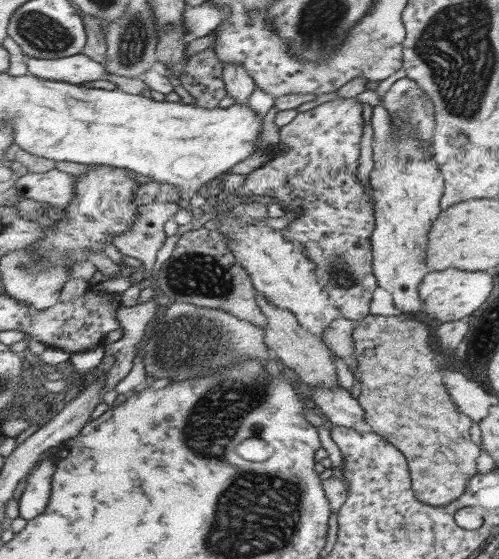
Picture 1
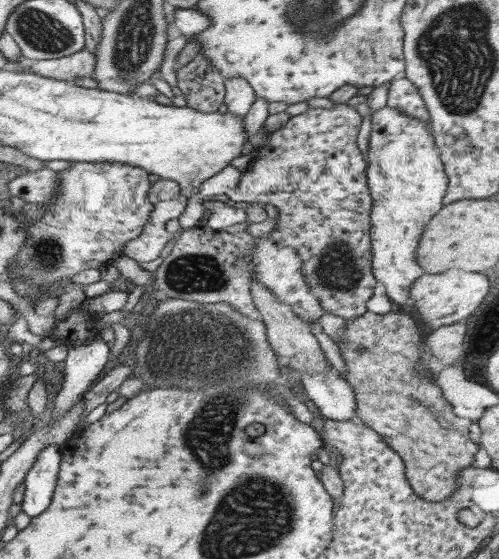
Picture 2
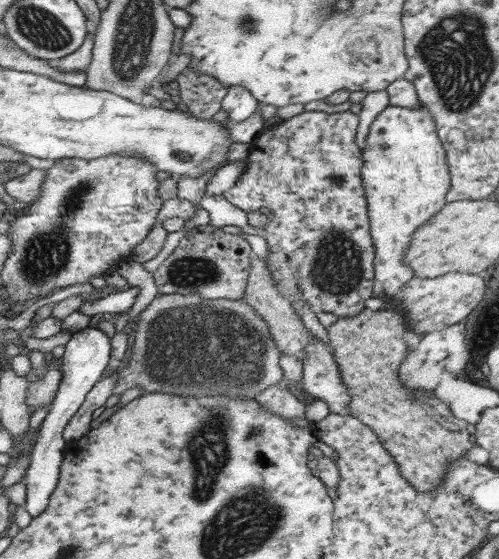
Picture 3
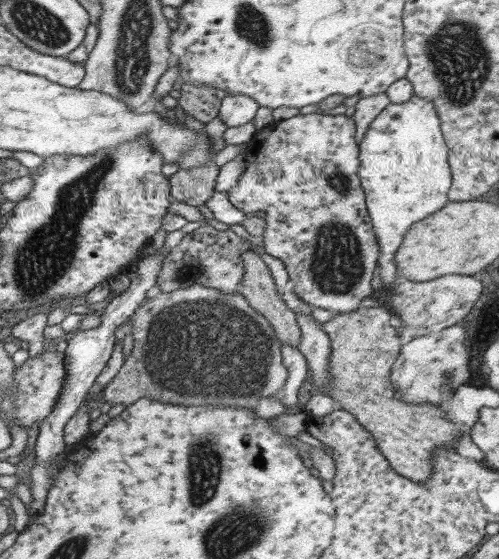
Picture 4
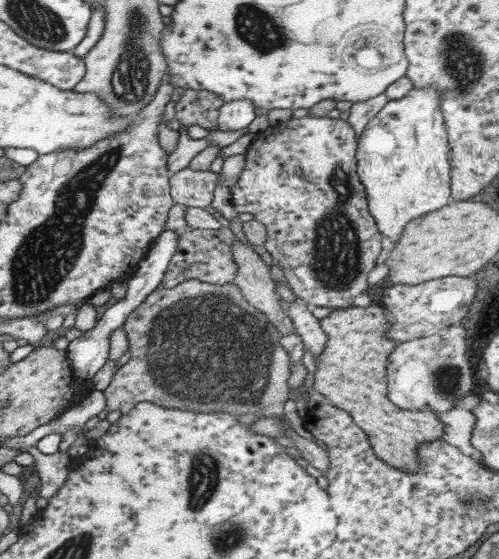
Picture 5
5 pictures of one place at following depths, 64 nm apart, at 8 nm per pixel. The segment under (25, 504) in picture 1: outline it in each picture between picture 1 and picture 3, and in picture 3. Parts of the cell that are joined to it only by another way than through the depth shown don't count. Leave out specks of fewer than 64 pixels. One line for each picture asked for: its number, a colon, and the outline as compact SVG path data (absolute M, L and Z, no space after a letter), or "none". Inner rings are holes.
2: M53 444L39 454L33 470L27 474L21 510L31 520L45 514L51 508L55 492L57 492L57 484L59 484L61 464L63 462L59 454L59 446Z
3: M85 328L81 332L75 332L65 348L63 354L63 384L57 392L57 400L53 402L53 408L49 410L49 416L45 418L45 422L39 428L39 436L37 436L37 446L33 450L33 458L31 458L31 466L29 472L25 476L25 484L27 484L27 506L25 510L29 512L31 518L37 518L41 514L45 514L45 510L51 504L51 496L55 492L55 488L59 486L59 476L61 476L61 464L63 464L63 454L65 454L65 440L63 440L63 430L65 426L69 426L69 422L73 420L73 416L81 410L81 406L87 402L89 392L103 380L103 372L109 366L111 360L111 336L107 336L103 330L97 328Z

